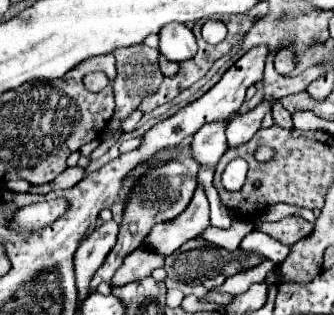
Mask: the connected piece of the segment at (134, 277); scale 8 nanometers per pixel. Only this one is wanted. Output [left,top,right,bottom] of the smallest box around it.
[112,247,164,285]

